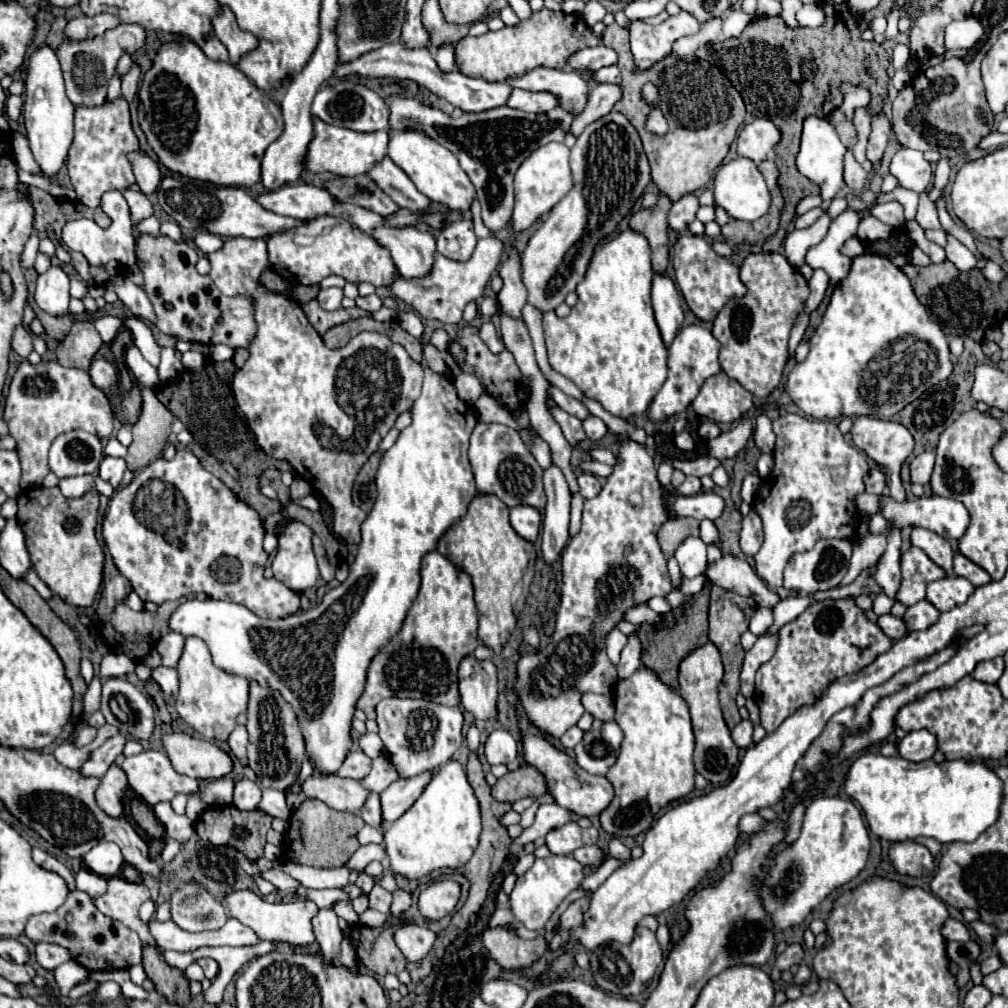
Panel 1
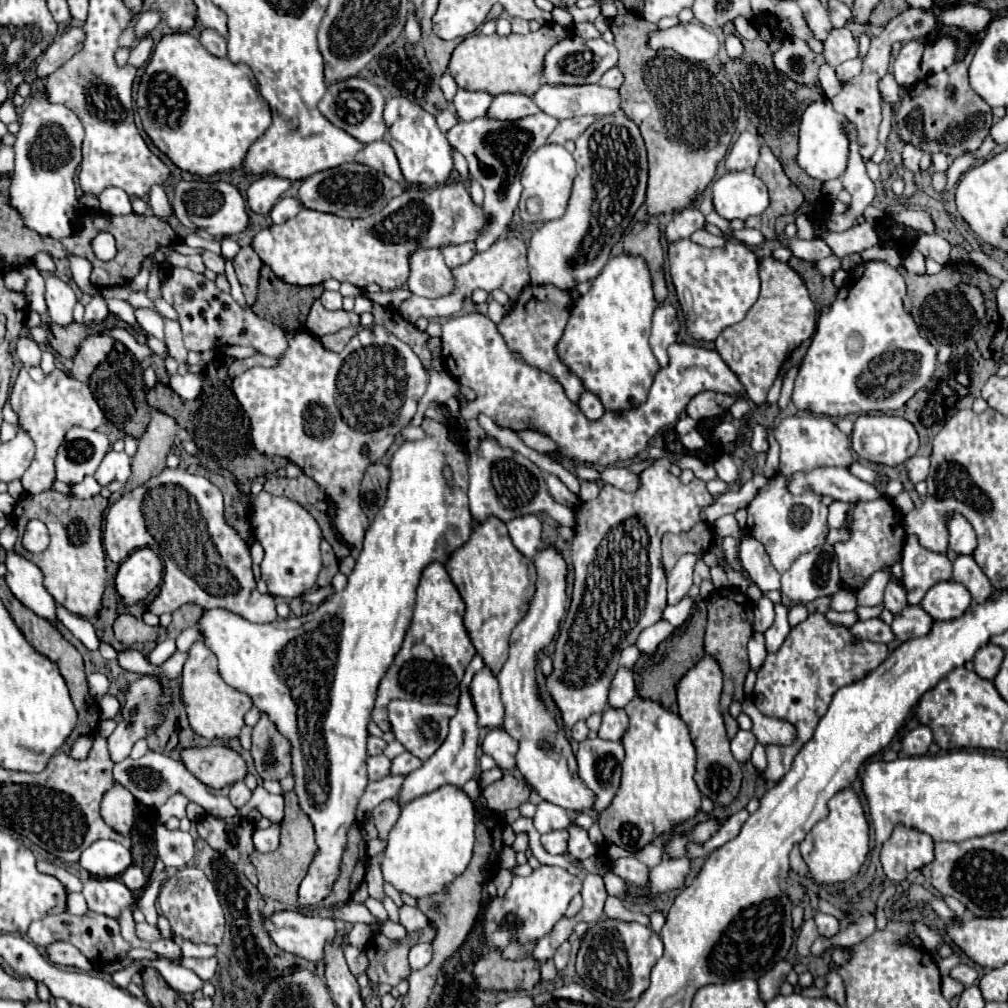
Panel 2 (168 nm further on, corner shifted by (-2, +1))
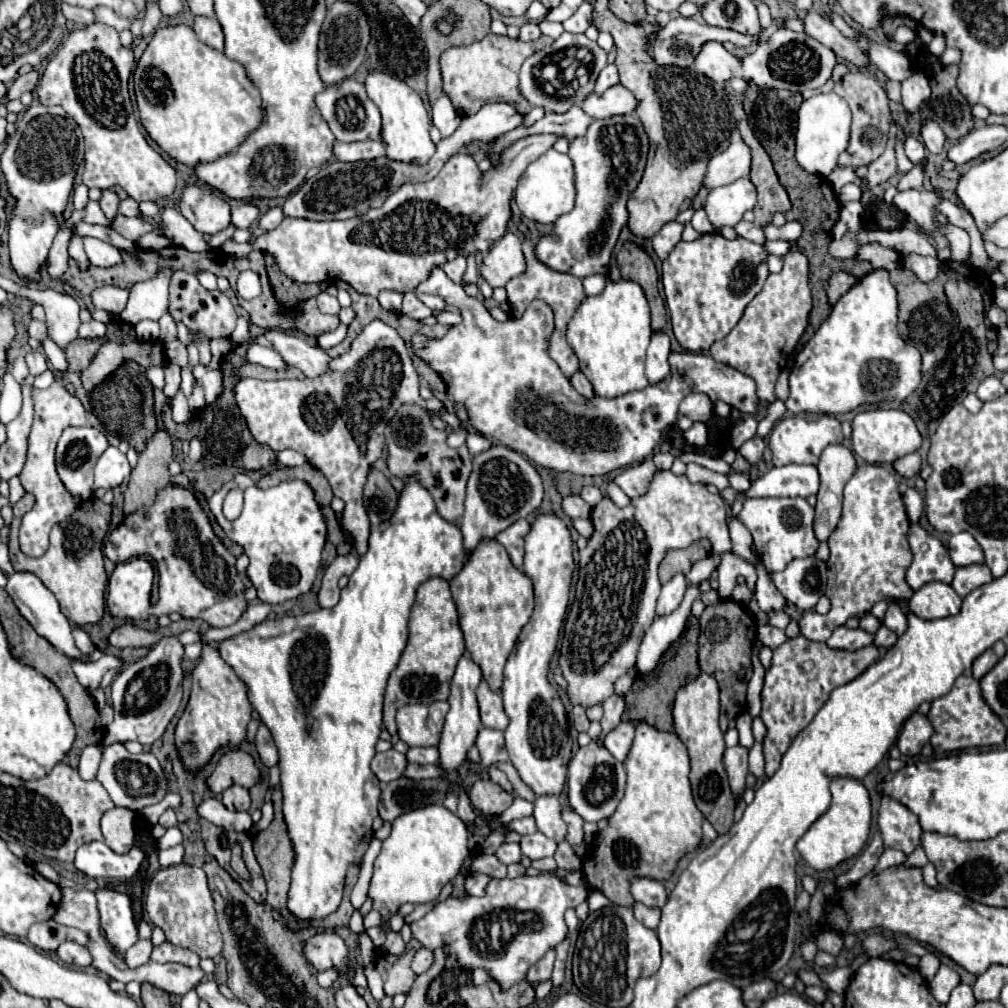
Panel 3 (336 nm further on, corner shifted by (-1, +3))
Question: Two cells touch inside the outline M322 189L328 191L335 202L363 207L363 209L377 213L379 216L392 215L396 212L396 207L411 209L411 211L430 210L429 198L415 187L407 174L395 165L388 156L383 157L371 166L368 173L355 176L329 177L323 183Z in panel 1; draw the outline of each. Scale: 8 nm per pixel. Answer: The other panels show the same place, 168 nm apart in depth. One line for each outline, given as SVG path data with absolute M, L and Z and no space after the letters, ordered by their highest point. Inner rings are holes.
M388 156L383 157L368 172L377 186L391 197L395 207L411 211L430 210L430 200L415 187L407 174L393 163Z
M368 173L329 177L323 183L322 189L328 191L335 202L363 207L379 216L392 215L396 212L394 201L377 186Z

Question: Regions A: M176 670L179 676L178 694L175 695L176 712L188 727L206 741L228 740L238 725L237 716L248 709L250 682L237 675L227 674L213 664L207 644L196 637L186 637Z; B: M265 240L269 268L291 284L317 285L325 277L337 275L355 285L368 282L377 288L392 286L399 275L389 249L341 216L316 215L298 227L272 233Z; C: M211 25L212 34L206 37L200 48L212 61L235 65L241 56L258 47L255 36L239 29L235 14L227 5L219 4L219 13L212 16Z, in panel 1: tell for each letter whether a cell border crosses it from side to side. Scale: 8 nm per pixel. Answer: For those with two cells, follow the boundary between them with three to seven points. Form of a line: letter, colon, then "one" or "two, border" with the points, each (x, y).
A: one
B: one
C: two, border (212, 34), (225, 47), (230, 61)

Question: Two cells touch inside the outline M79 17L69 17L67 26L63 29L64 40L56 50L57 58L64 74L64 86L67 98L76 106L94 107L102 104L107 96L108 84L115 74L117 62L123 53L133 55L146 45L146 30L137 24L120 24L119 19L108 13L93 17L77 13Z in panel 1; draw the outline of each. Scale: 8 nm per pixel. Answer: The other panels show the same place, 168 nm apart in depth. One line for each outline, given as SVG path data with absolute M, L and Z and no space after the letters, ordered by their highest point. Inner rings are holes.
M77 13L79 17L69 17L67 26L63 29L64 40L83 41L103 36L105 31L117 27L119 19L108 13L102 13L93 17Z
M119 24L97 36L83 41L63 40L56 50L64 74L67 98L76 106L94 107L102 104L107 96L108 84L115 74L117 62L123 53L133 55L146 45L146 30L137 24Z

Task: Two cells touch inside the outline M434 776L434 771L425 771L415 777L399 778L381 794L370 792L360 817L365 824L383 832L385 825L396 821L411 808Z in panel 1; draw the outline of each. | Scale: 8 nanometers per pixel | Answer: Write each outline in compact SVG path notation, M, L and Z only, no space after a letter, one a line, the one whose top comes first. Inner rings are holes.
M425 771L415 777L399 778L384 789L380 794L384 825L396 821L407 809L411 808L434 776L434 771Z
M370 792L367 802L363 804L361 816L365 824L370 825L376 831L383 832L385 827L382 817L382 808L380 805L380 794Z

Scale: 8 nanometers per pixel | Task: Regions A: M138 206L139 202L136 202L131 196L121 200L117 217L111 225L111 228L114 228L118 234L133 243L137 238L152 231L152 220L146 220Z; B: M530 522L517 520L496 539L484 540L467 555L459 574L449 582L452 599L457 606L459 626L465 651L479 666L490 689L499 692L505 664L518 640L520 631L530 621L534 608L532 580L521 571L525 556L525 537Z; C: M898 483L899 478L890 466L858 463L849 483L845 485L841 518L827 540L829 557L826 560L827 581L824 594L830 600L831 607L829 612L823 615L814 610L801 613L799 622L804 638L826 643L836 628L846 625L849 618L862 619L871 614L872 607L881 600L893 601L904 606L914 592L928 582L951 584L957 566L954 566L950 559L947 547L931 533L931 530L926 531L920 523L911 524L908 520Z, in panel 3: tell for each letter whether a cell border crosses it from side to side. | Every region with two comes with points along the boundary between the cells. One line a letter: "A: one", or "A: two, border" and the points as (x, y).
A: two, border (118, 212), (132, 216), (145, 220)
B: two, border (495, 541), (505, 549), (511, 563), (520, 569)
C: two, border (911, 524), (908, 528), (907, 540), (912, 559), (905, 571), (905, 579), (914, 591)

